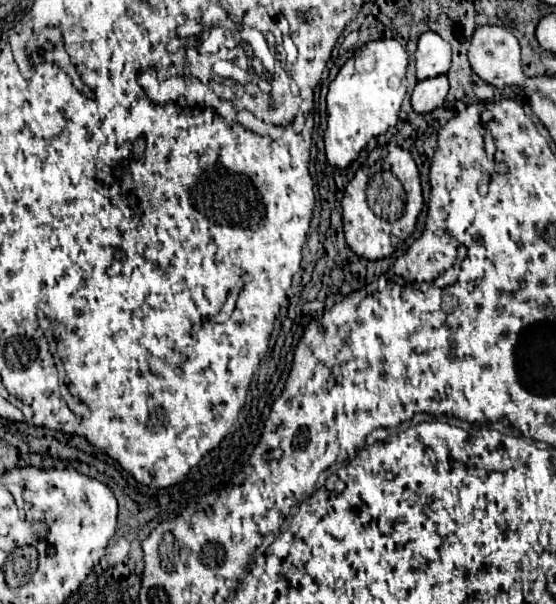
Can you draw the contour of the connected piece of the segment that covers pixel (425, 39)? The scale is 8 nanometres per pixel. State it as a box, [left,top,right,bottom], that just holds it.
[416,31,450,79]

